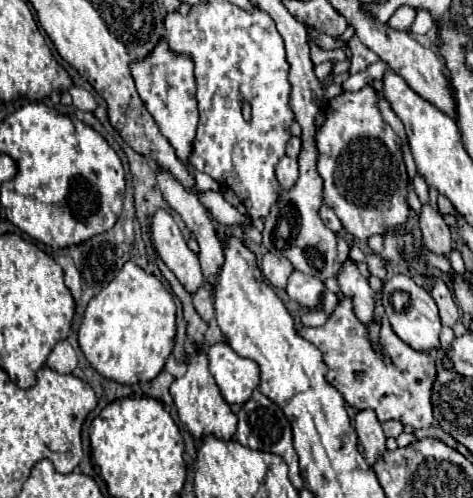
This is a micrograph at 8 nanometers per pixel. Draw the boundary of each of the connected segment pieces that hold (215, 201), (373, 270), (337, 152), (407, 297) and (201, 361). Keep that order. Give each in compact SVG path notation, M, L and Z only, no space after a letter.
M200 192L198 194L200 202L204 204L204 208L224 226L238 226L238 228L244 228L244 226L252 226L252 218L248 214L242 214L238 212L234 206L230 206L224 196L220 192Z
M368 254L368 268L372 276L378 276L382 280L386 278L386 264L378 254Z
M364 86L358 92L342 92L340 96L332 98L326 108L326 122L316 132L314 142L318 150L316 170L324 180L324 204L328 204L336 216L340 216L340 222L354 238L368 240L374 234L384 234L386 230L398 228L406 222L410 208L406 202L408 174L402 158L402 144L390 124L384 122L372 86Z
M398 274L390 280L386 280L384 290L382 290L382 302L388 314L388 320L392 324L392 330L396 332L396 336L406 342L410 348L418 350L418 352L438 352L440 350L440 316L438 316L438 306L434 302L434 298L420 286L414 284L412 278Z
M190 352L186 356L188 370L184 376L176 378L170 386L170 394L174 398L174 404L178 408L180 422L190 430L190 434L196 440L202 440L204 436L216 436L218 440L232 440L236 432L236 416L232 414L230 406L220 394L220 388L216 386L210 370L208 370L208 358L204 352Z

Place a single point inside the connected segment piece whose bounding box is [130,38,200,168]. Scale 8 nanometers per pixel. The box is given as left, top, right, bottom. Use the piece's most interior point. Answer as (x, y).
(166, 84)

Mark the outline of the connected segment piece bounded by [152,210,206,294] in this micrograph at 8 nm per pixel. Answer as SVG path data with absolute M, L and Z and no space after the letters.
M158 210L154 214L152 238L154 238L156 252L160 254L162 262L174 272L178 282L190 294L198 292L198 288L206 284L200 262L198 262L198 254L186 246L182 232L178 230L176 222L166 210Z

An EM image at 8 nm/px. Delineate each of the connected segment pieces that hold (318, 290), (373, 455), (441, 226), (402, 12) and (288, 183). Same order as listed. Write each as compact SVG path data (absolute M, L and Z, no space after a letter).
M298 270L292 272L292 276L288 278L288 286L286 292L292 300L296 300L300 306L306 308L316 308L322 302L322 294L324 294L324 282L316 280L314 276L302 274Z
M360 410L354 418L354 426L356 426L358 440L364 446L366 460L372 466L386 450L386 436L382 432L382 426L372 410Z
M430 204L422 206L422 214L420 214L420 230L422 230L422 238L424 244L430 252L438 254L438 256L450 256L452 250L452 240L450 240L450 228L444 222L444 218L432 210Z
M400 6L392 16L390 20L386 22L390 28L394 30L406 30L410 32L410 26L414 22L414 16L416 16L416 10L412 6Z
M284 156L276 166L276 178L284 190L292 188L298 180L298 160Z

